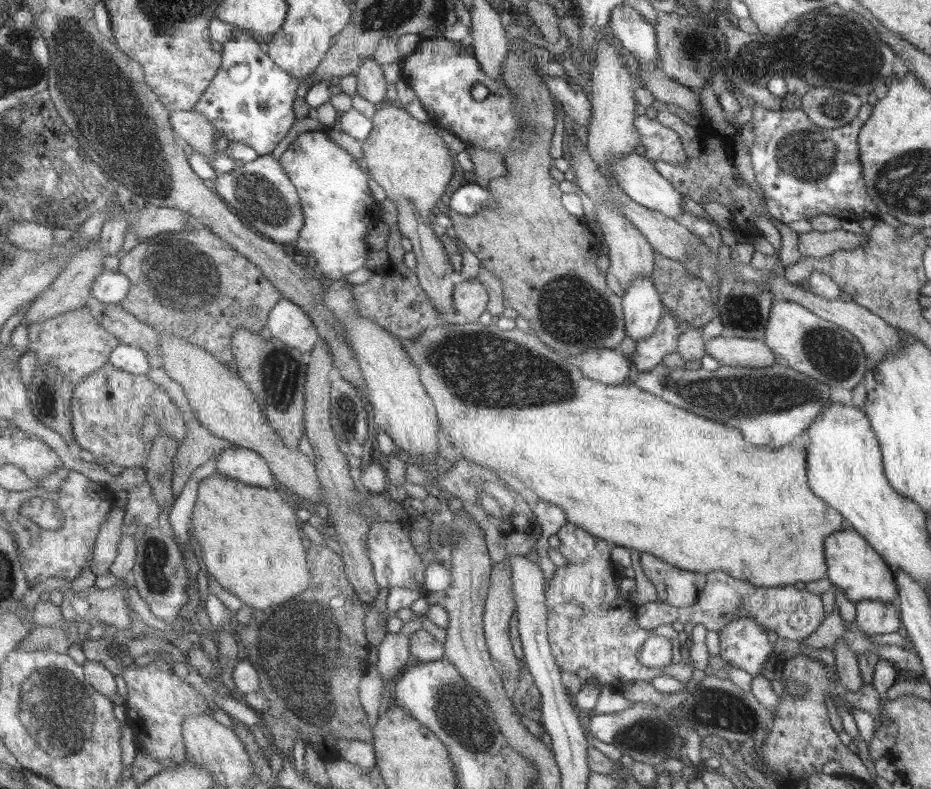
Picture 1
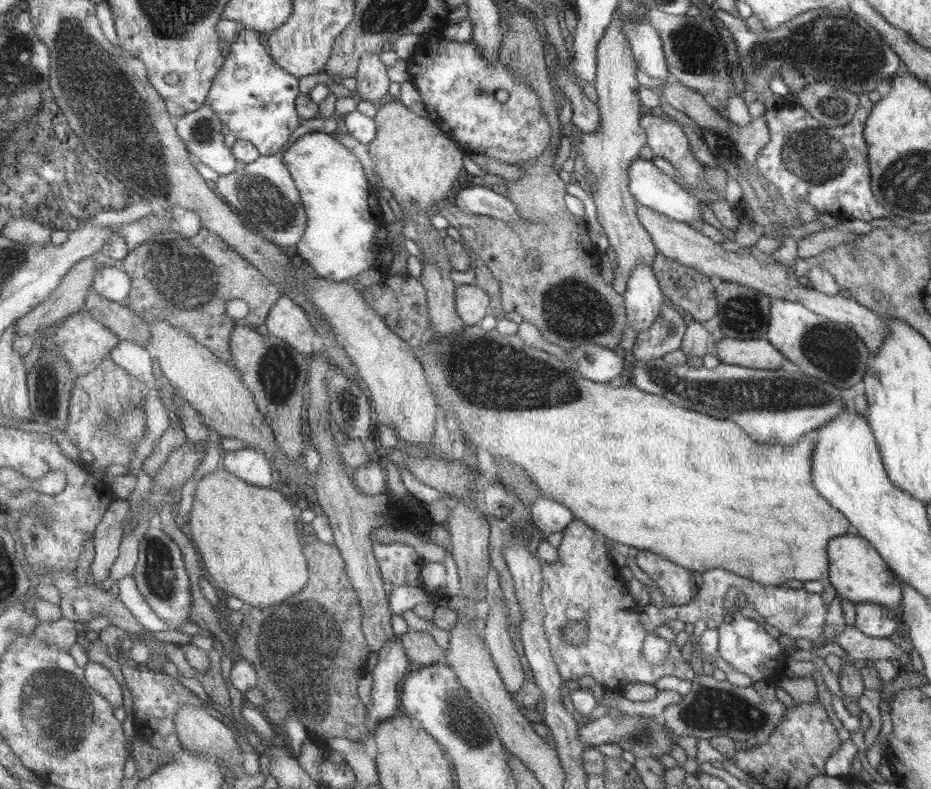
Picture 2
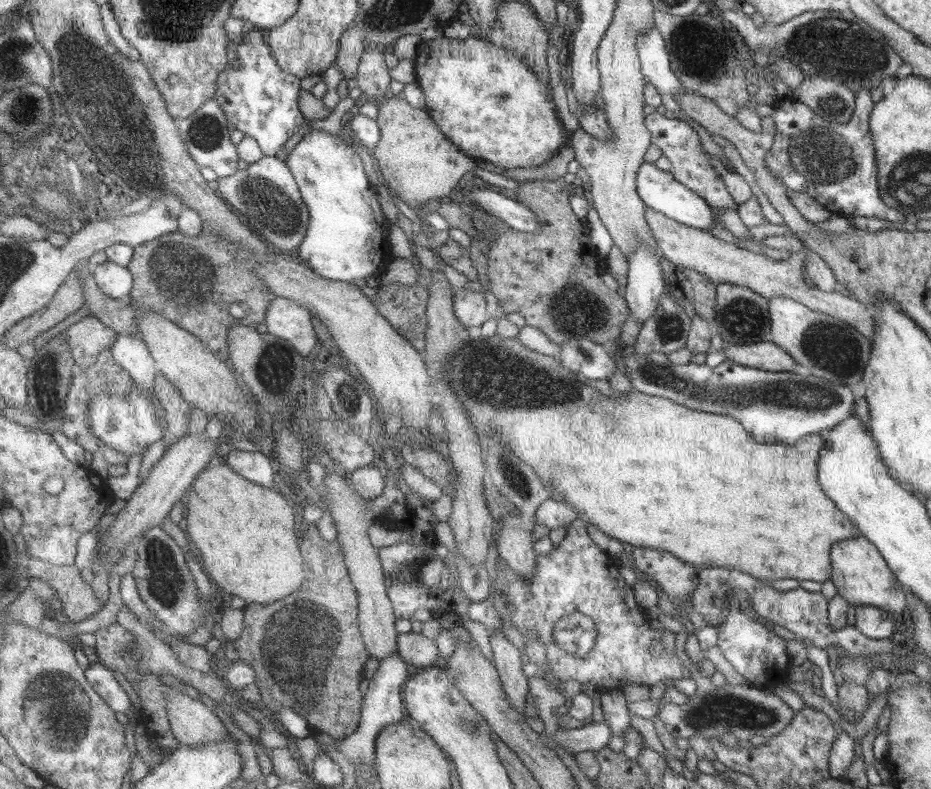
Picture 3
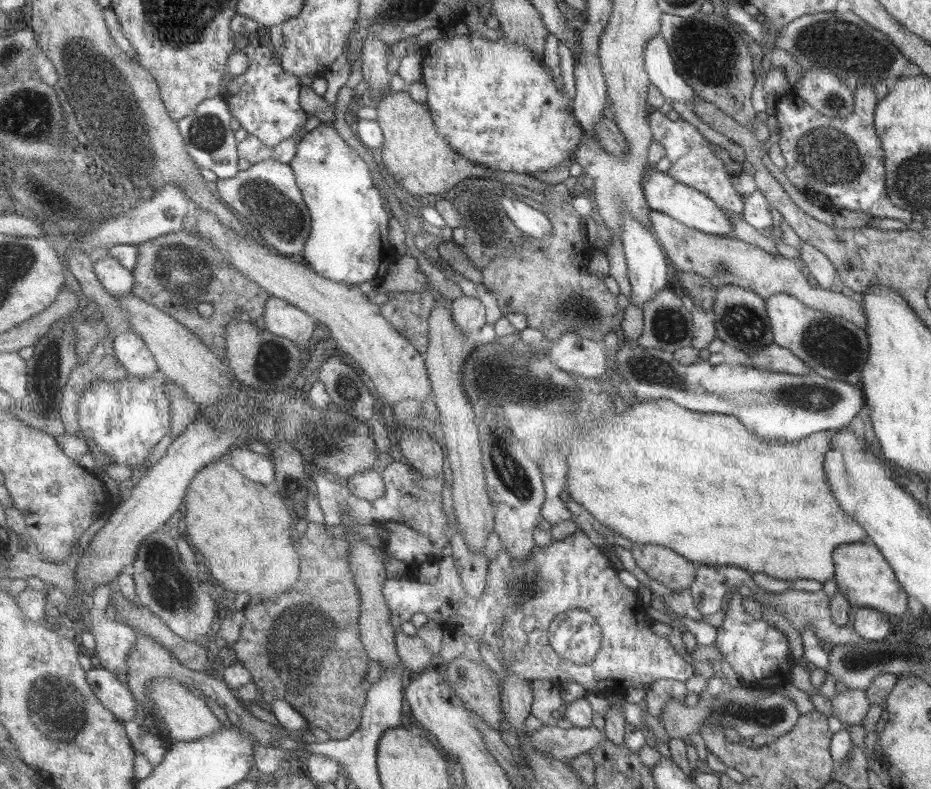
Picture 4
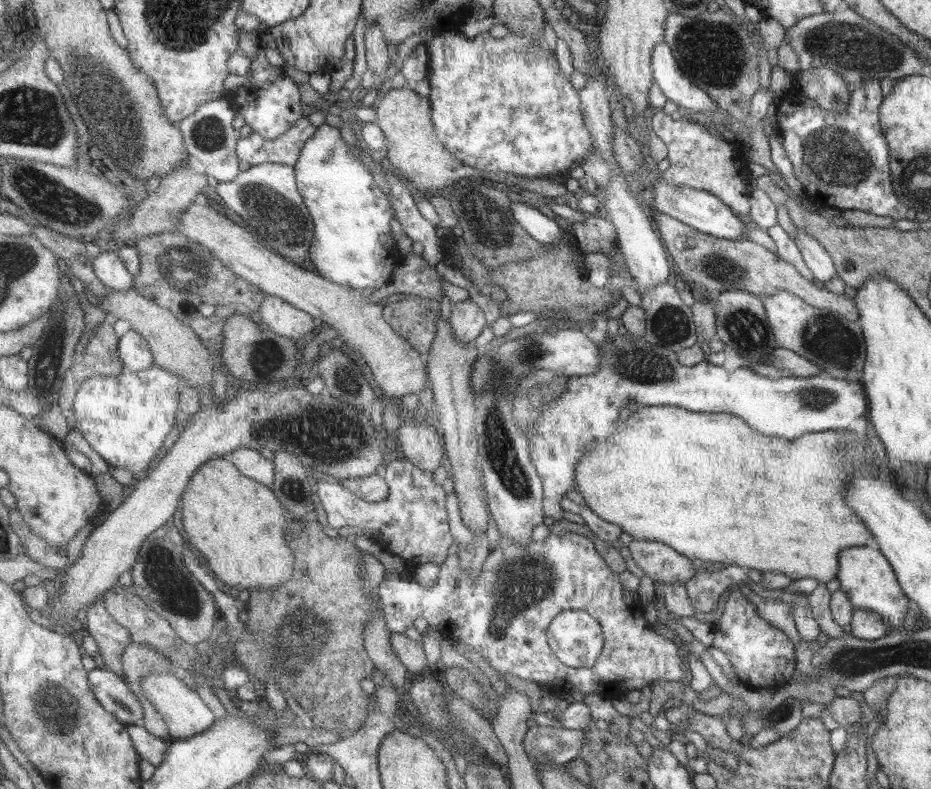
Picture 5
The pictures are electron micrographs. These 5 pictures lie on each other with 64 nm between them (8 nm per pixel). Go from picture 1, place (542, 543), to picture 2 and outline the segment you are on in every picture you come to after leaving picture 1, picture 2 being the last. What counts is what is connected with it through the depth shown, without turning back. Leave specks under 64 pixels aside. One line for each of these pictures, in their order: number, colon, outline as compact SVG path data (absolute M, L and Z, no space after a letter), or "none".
2: M545 502L539 510L533 512L533 522L543 532L541 542L545 542L549 534L565 532L565 528L575 520L577 520L575 514L565 504L557 502Z

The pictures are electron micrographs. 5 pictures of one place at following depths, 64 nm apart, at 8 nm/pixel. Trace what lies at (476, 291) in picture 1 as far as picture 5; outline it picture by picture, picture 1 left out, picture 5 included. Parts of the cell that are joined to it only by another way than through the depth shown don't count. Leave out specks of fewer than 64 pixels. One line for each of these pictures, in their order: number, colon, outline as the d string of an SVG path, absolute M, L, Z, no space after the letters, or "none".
2: M475 284L457 288L457 312L469 328L479 326L479 322L491 314L489 304L491 296L483 288L477 288Z
3: M459 292L455 298L455 314L467 328L483 326L489 320L489 302L483 294Z
4: M463 294L459 300L451 302L451 312L465 336L479 332L485 324L489 324L487 322L487 306L479 298L473 298L473 296Z
5: M471 298L467 302L459 302L451 314L451 326L455 330L455 338L461 344L471 344L475 338L483 334L485 328L489 328L489 320L485 310L473 302Z

